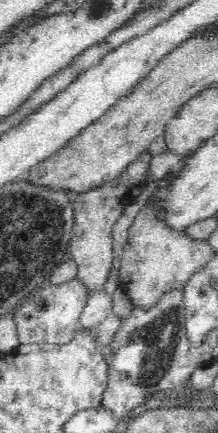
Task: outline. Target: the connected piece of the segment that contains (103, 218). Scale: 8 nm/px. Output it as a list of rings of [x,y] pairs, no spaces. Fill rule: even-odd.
[[[150,149],[144,150],[117,178],[94,186],[89,190],[74,194],[74,237],[70,240],[68,258],[78,264],[77,278],[89,293],[103,291],[108,277],[114,270],[114,247],[112,246],[112,227],[132,199],[142,193],[144,183],[148,183],[148,169],[152,163]]]

